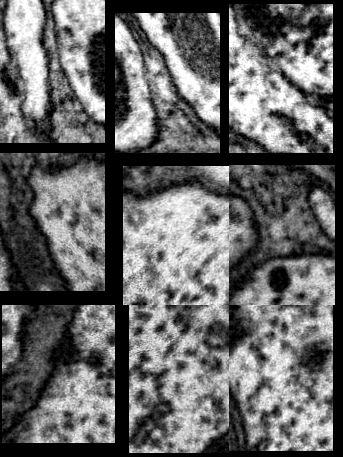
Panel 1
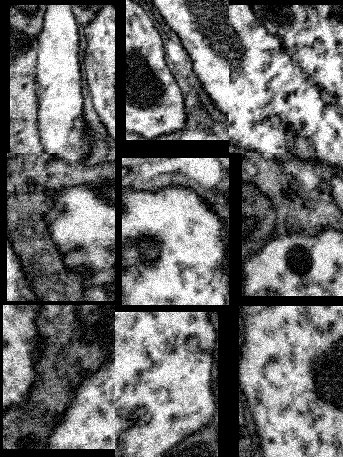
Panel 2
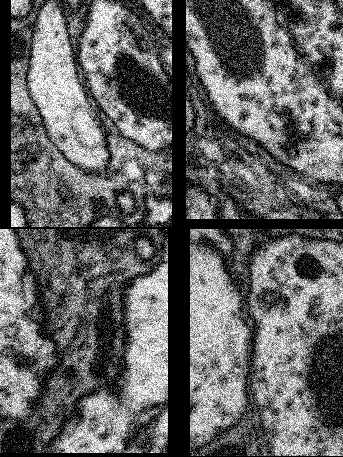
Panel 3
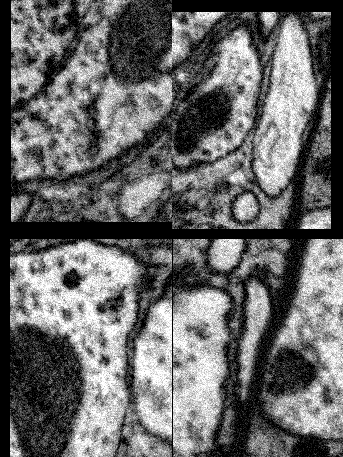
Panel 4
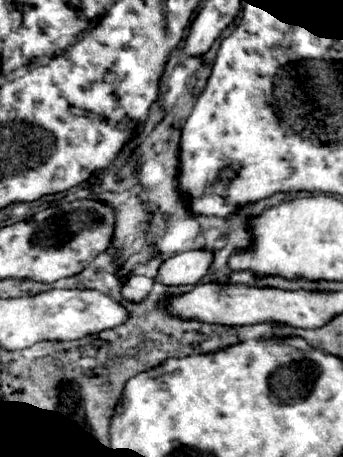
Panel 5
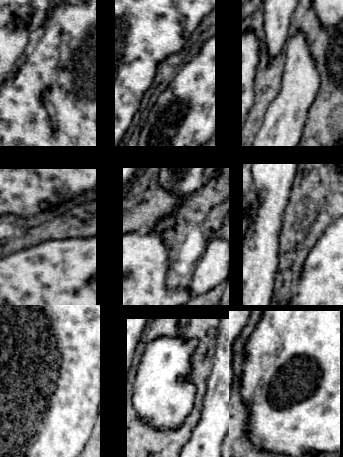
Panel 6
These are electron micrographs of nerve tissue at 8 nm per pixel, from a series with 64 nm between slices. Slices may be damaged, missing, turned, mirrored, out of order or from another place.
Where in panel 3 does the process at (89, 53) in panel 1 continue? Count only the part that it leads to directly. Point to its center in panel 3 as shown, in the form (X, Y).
(119, 63)

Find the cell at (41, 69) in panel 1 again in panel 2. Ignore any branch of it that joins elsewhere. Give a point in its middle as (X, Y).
(60, 103)

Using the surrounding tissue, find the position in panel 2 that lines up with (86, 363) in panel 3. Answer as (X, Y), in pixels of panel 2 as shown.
(93, 351)

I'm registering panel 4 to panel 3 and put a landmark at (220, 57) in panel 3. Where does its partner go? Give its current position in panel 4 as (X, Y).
(159, 53)

